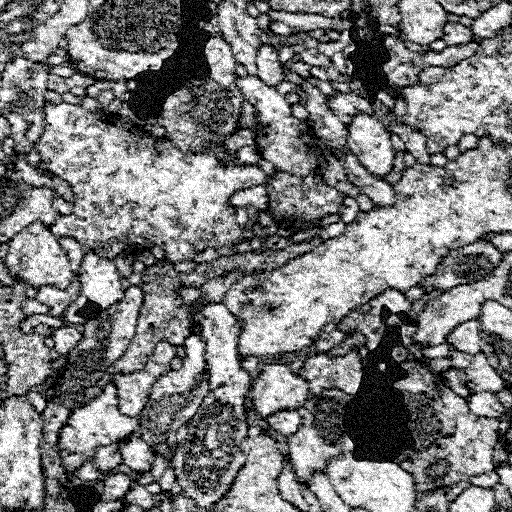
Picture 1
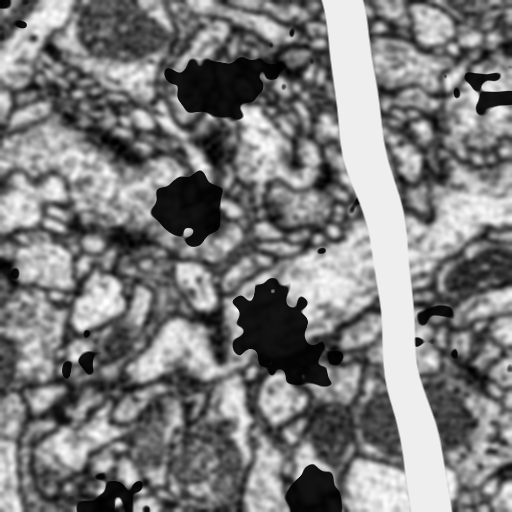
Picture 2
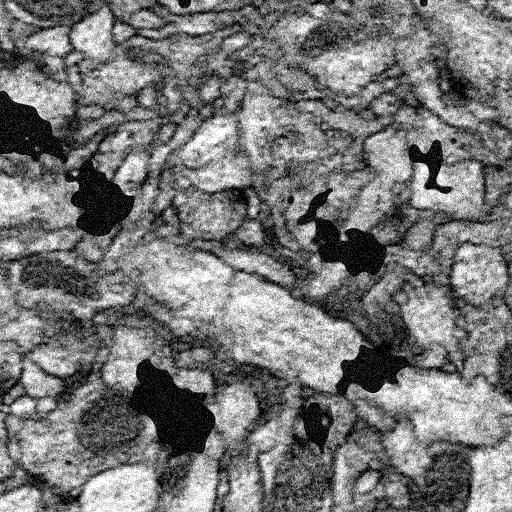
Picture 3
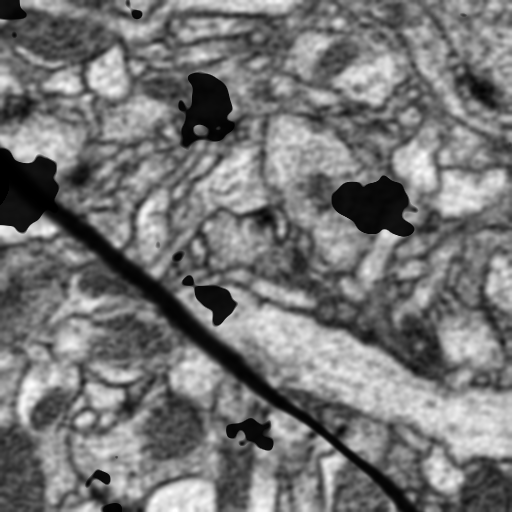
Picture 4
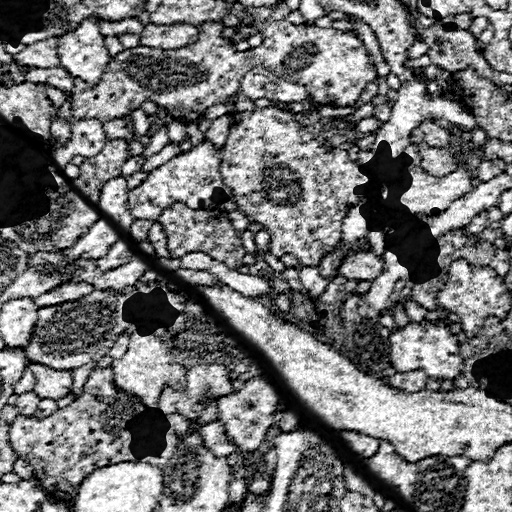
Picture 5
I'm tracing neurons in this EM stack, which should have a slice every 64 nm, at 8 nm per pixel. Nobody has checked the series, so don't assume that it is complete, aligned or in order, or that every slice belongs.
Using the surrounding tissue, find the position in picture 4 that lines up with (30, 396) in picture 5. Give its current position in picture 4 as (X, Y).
(87, 414)

